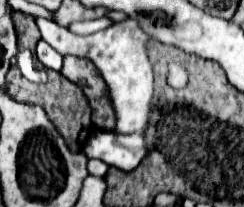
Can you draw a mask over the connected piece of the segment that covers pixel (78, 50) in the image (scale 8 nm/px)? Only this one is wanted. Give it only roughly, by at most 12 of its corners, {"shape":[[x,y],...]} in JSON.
{"shape":[[35,18],[60,54],[90,58],[110,88],[114,132],[144,134],[154,104],[150,34],[136,20],[96,34]]}

